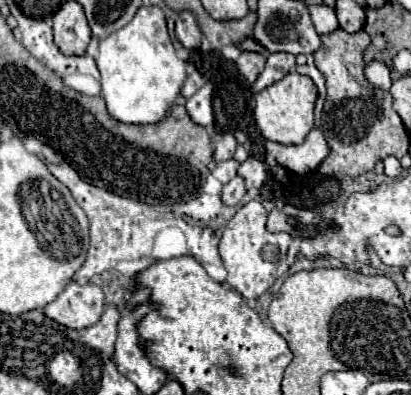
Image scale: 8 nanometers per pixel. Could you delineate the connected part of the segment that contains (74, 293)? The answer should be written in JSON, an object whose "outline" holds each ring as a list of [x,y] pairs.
{"outline":[[[71,281],[53,303],[43,307],[43,313],[59,325],[71,329],[85,329],[99,321],[99,317],[103,315],[103,307],[105,297],[97,285],[79,285]]]}

